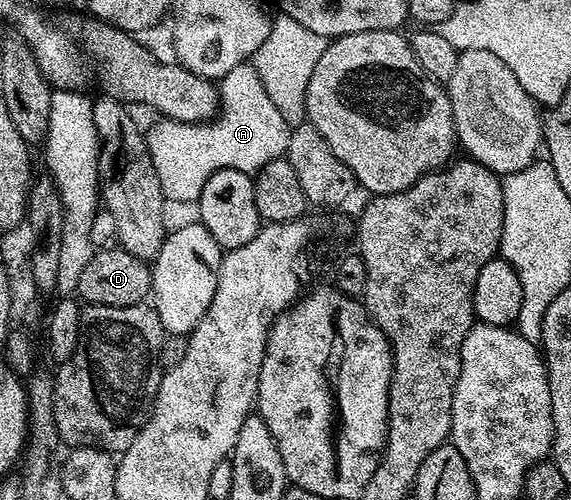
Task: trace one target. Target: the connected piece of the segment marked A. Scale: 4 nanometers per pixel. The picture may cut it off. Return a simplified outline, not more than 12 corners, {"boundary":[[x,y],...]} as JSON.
{"boundary":[[253,62],[220,81],[208,123],[145,132],[162,193],[197,204],[220,169],[283,158],[291,125]]}

